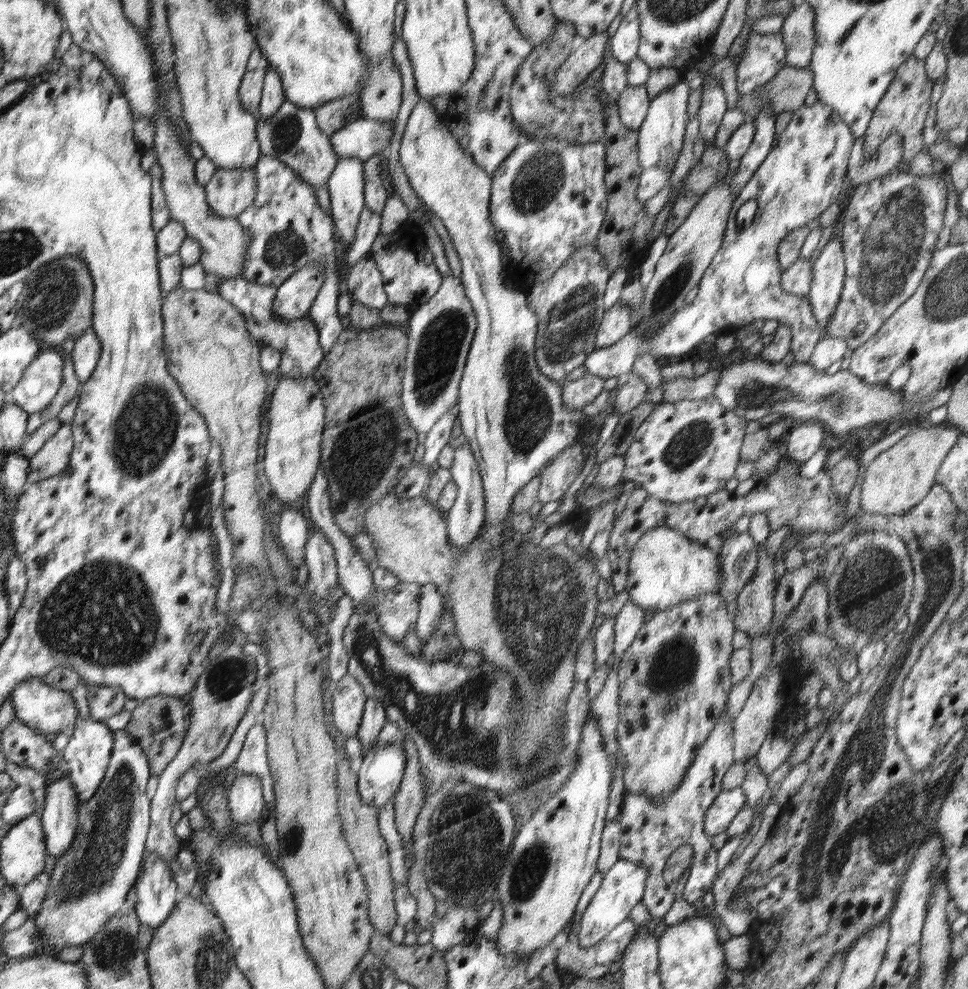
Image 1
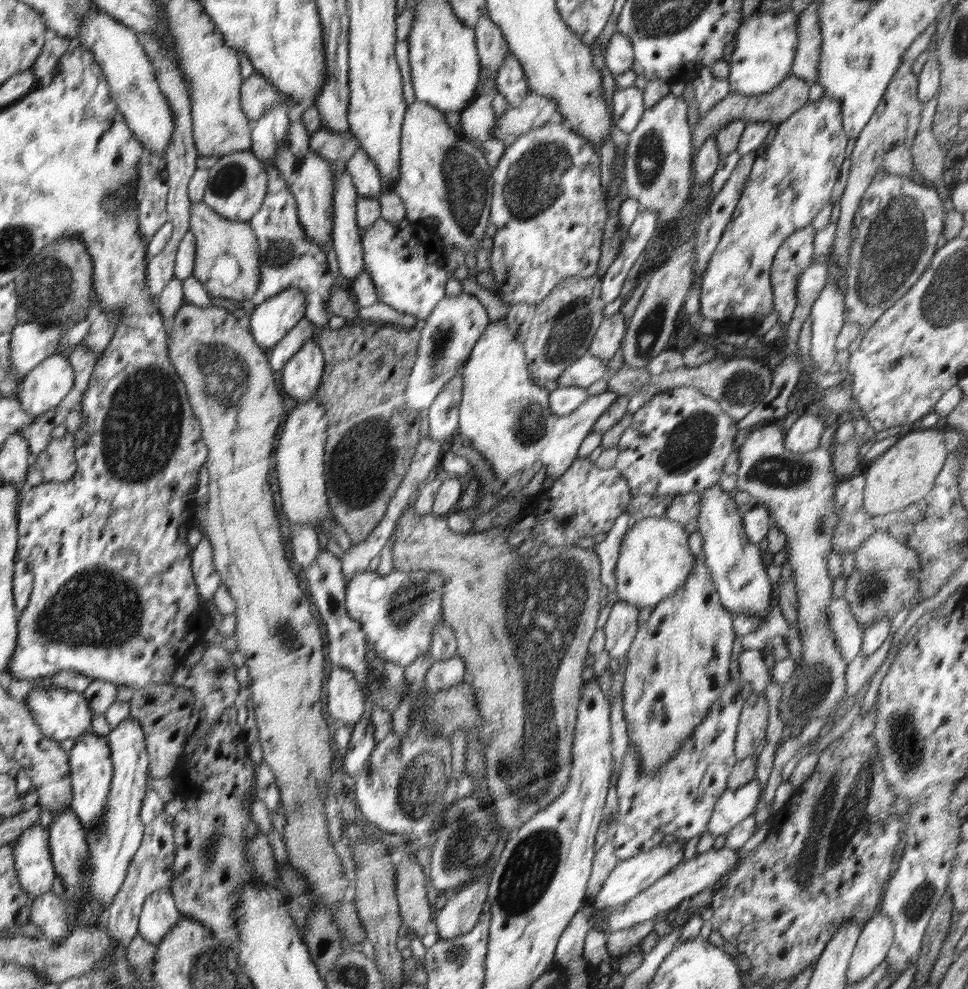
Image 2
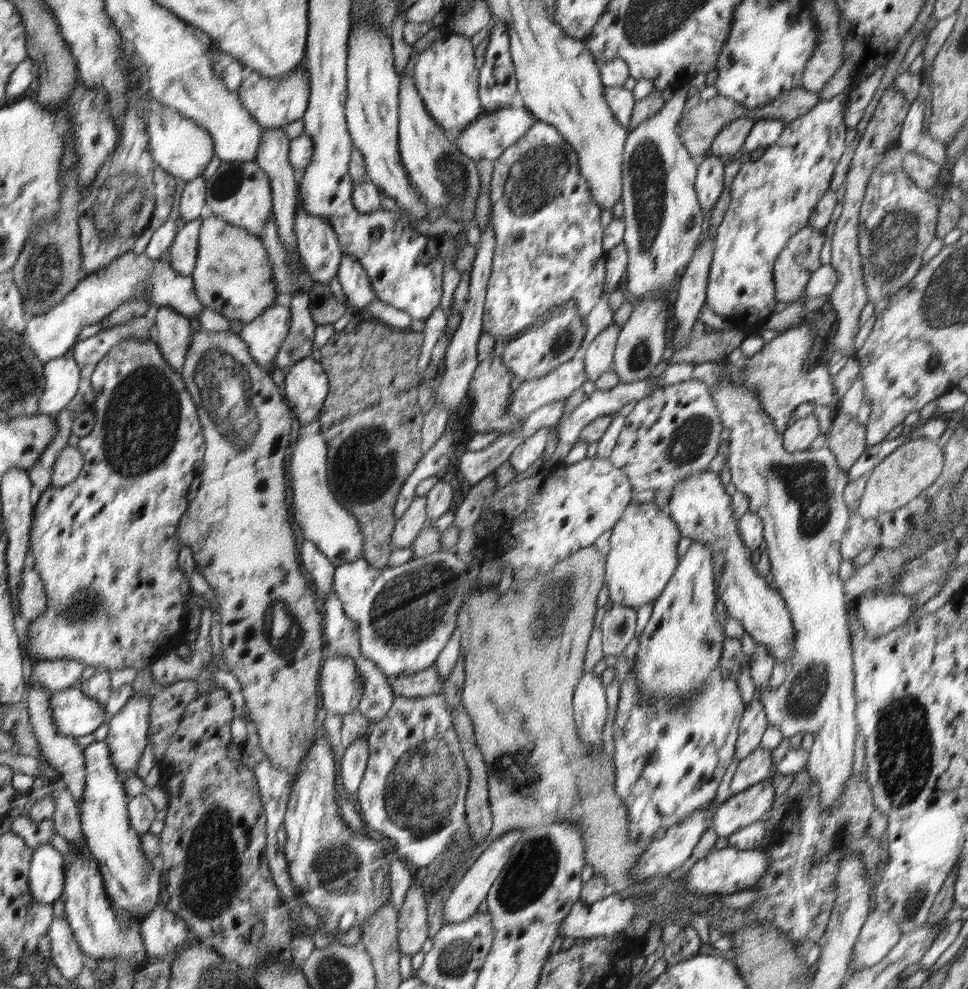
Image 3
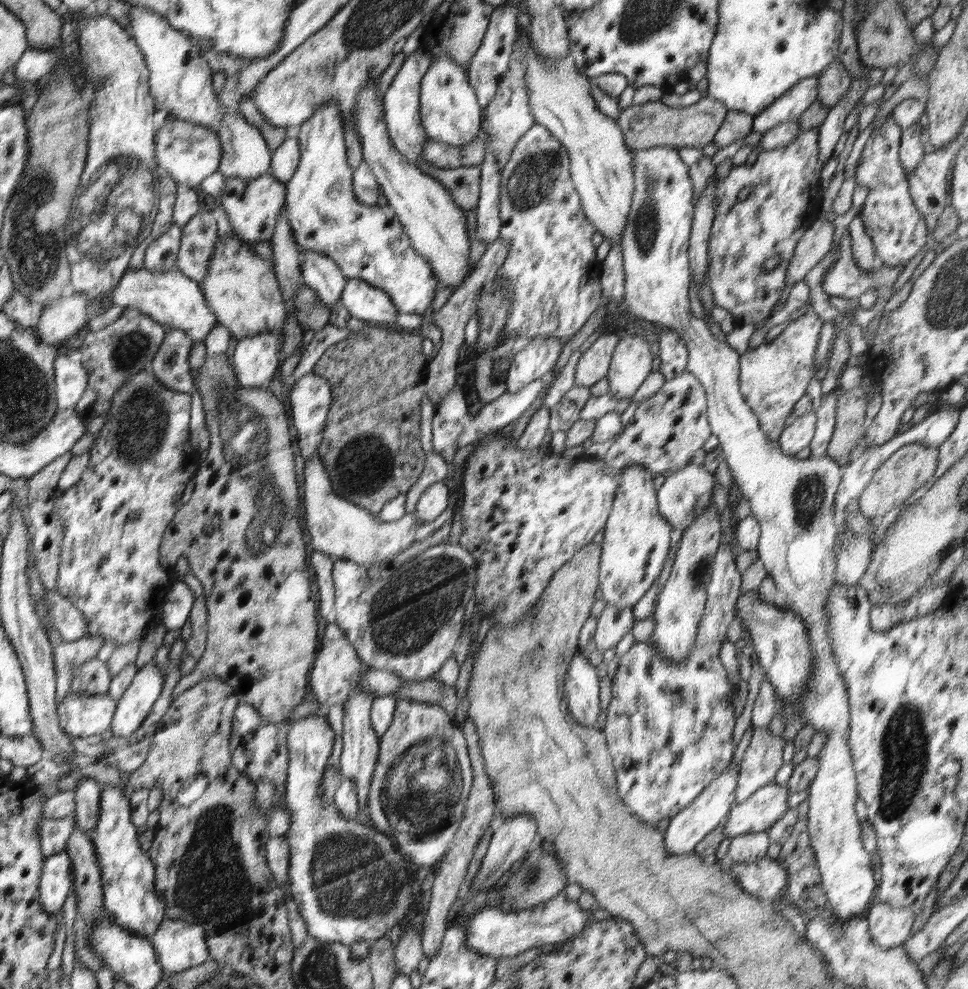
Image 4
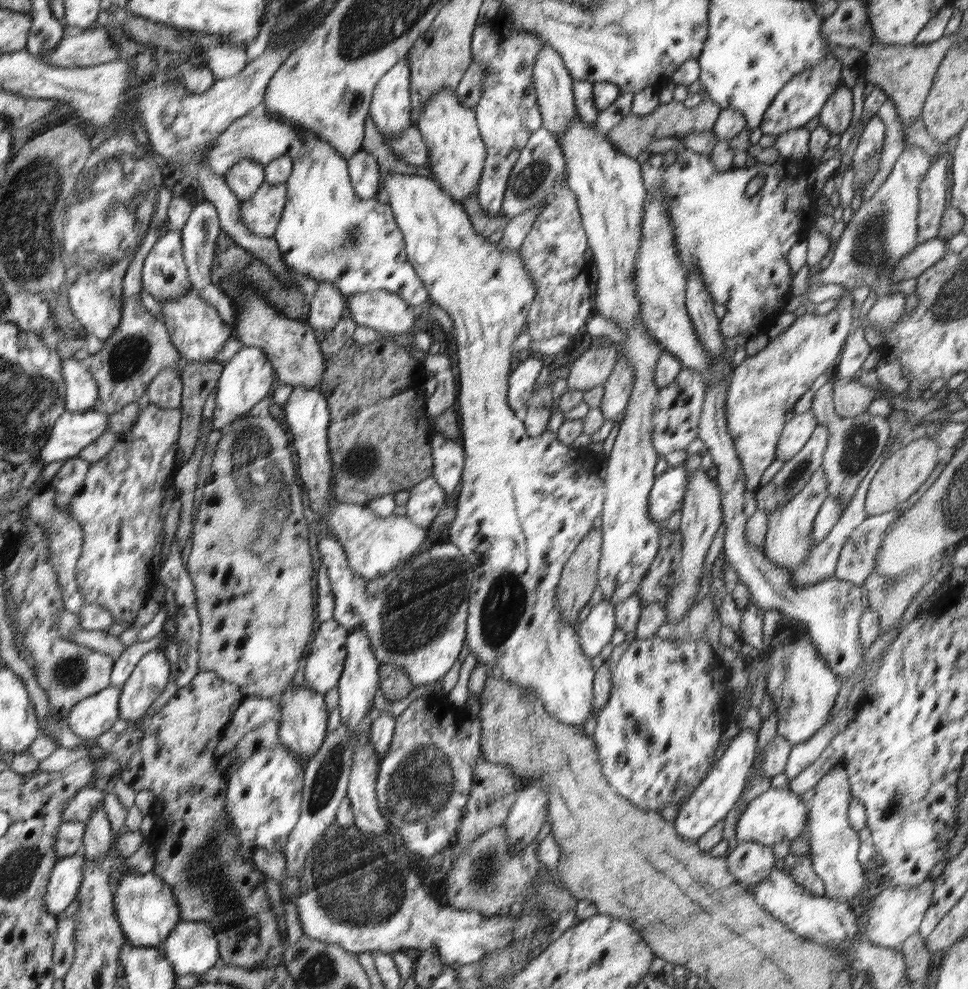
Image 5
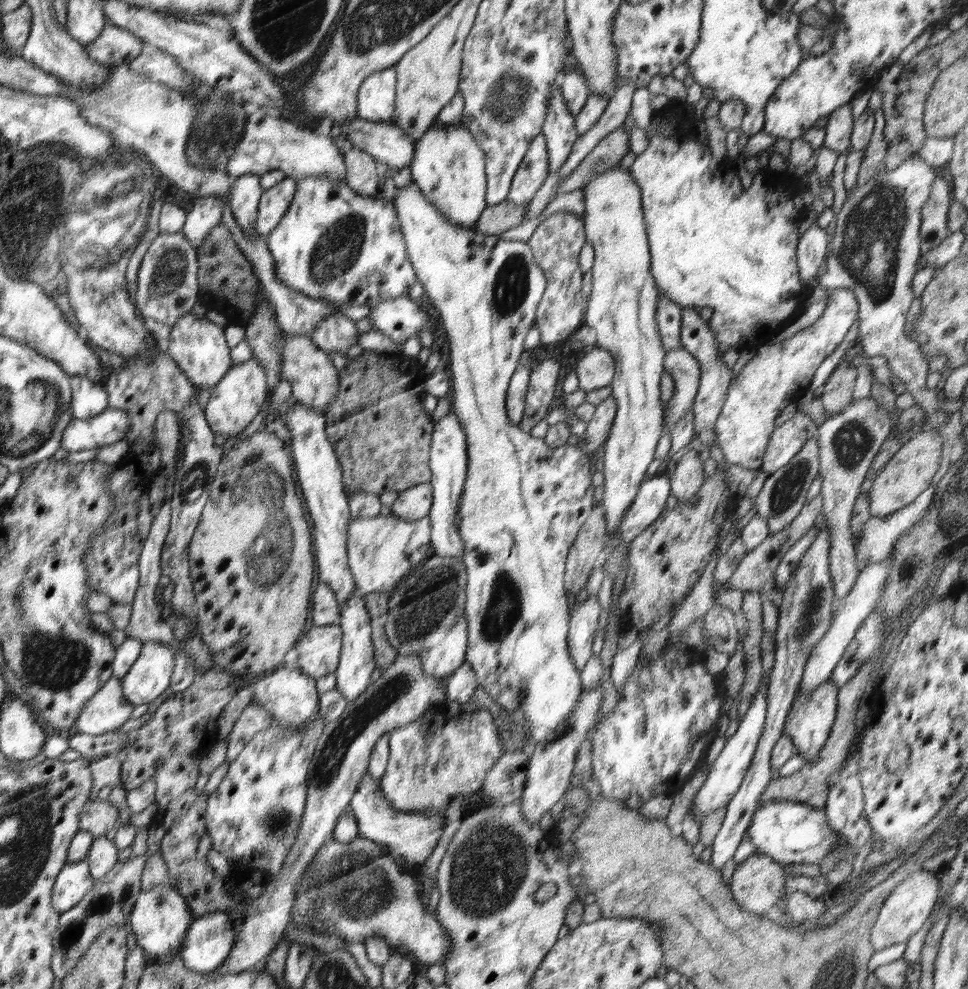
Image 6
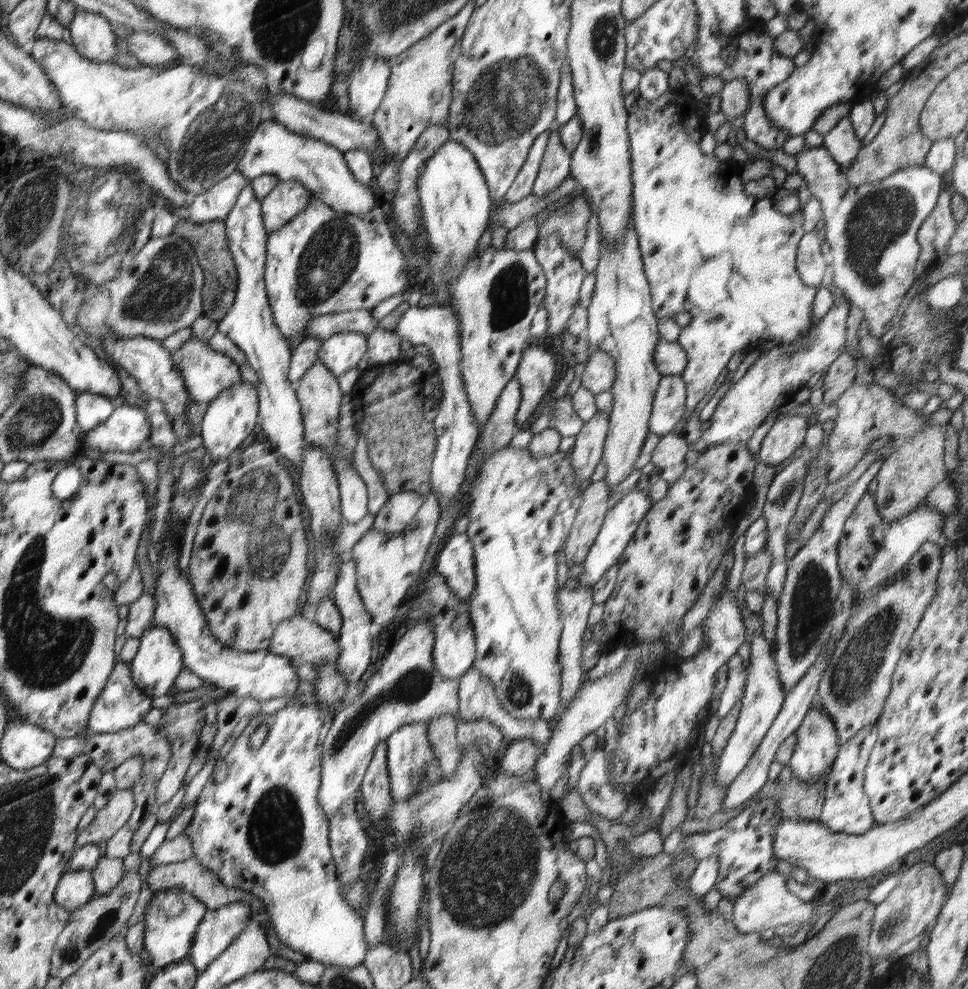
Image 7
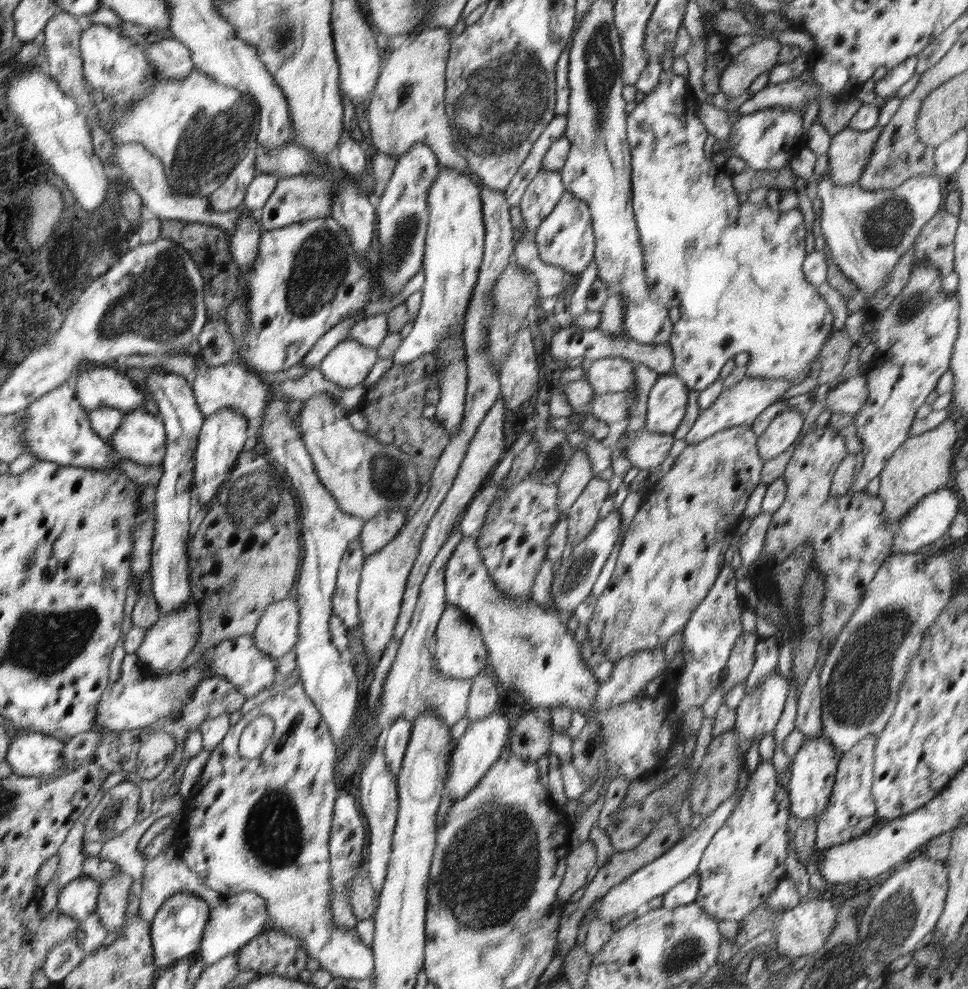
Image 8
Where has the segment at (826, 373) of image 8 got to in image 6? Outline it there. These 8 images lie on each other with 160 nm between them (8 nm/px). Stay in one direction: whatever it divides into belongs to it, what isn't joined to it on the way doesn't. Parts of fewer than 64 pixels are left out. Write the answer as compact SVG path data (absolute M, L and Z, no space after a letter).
M841 360L829 376L820 395L829 415L842 412L853 401L851 398L857 374L856 367L850 366L848 360Z

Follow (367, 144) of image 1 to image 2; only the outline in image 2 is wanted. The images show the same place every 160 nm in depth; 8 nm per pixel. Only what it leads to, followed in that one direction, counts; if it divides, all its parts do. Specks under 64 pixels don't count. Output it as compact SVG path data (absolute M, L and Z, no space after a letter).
M320 129L310 135L308 148L330 162L342 161L347 164L356 150L356 142L357 140L351 130L344 134L338 134Z

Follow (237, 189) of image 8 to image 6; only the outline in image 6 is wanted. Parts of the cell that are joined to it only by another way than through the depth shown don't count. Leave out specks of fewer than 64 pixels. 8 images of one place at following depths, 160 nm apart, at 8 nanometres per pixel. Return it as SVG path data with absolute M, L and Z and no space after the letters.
M220 195L197 197L192 204L192 210L187 213L182 232L196 252L208 232L221 224L224 209L225 202Z

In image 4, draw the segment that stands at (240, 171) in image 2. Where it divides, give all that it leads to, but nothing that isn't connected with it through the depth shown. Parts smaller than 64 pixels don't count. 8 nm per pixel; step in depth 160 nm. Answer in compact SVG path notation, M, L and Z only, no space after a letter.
M270 172L258 178L225 178L225 187L222 193L222 210L237 237L244 241L262 242L271 240L276 228L279 212L285 204L285 185L276 180Z

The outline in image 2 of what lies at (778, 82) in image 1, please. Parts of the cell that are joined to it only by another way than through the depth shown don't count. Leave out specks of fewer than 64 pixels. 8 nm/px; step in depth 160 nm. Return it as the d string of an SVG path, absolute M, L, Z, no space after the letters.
M794 75L787 76L778 86L764 94L753 94L745 96L740 93L725 94L716 106L712 106L710 111L699 118L696 127L693 130L692 144L694 153L702 148L704 142L709 136L715 136L719 130L725 127L728 123L736 120L746 121L747 123L761 123L764 121L772 121L773 123L781 123L795 114L800 108L809 103L808 92L810 85L801 78Z

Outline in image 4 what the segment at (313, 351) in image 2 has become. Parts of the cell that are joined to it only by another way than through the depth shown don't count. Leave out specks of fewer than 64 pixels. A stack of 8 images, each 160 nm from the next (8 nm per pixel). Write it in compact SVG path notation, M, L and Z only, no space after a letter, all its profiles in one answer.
M313 372L303 375L293 384L290 391L290 404L292 410L292 426L298 434L298 442L304 461L308 461L320 447L322 432L325 429L327 414L331 405L331 386L326 378L322 378Z

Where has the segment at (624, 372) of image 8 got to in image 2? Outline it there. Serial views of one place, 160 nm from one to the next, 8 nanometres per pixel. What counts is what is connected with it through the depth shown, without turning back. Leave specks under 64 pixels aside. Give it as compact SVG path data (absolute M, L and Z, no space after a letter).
M621 311L604 317L589 344L588 352L602 360L609 361L622 346L625 334L626 322Z

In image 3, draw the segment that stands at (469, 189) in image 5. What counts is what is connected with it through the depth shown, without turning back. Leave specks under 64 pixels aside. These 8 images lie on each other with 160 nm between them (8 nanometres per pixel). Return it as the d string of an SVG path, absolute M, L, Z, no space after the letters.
M444 34L441 40L419 54L413 69L415 85L426 111L442 130L452 136L478 120L482 110L479 100L479 70L474 65L476 56L471 41L464 35Z

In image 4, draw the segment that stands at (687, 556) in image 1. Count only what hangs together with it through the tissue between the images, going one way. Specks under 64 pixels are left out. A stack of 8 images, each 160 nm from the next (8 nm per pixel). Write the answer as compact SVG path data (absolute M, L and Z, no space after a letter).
M642 466L622 470L620 488L612 512L604 528L599 562L599 589L602 600L616 607L633 607L648 592L661 573L670 548L670 532L674 529L658 513L654 477Z

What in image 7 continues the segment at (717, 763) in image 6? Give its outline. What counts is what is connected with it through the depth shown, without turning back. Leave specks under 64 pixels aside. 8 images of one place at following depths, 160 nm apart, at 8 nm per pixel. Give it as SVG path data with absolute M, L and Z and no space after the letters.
M756 633L747 634L747 639L750 641L751 657L749 660L750 666L747 670L747 681L745 682L745 689L740 702L741 709L739 710L734 732L730 735L724 750L721 752L720 760L716 767L717 783L723 786L725 790L748 764L750 757L768 733L776 715L780 712L785 699L769 642L761 634Z

